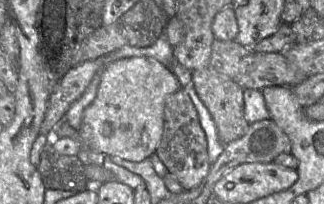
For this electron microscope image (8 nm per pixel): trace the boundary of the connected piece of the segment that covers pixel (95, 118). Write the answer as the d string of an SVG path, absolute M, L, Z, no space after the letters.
M148 56L118 59L101 68L101 80L93 102L84 110L82 123L77 130L81 143L69 137L52 137L54 149L63 155L76 155L85 146L106 156L115 155L124 160L140 162L156 152L162 137L165 100L182 86L175 74L158 60Z

